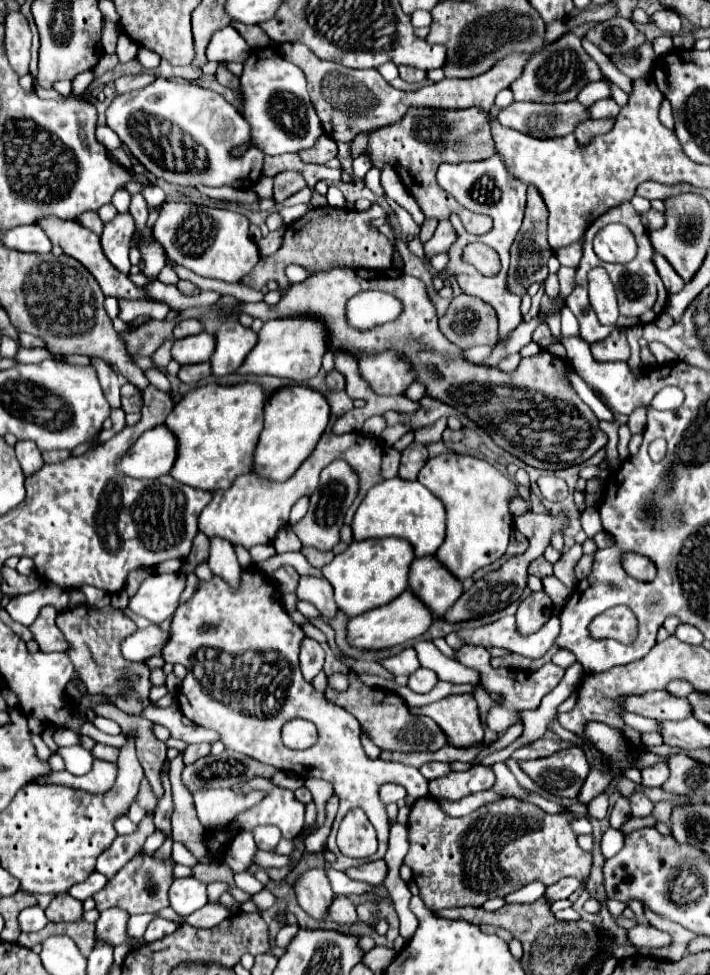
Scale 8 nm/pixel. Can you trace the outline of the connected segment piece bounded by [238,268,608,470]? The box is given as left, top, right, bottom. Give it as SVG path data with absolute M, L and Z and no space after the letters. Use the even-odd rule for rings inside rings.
M332 268L332 272L320 272L302 284L292 284L284 292L282 300L274 306L268 306L264 300L254 304L240 302L238 312L246 312L264 322L296 314L316 314L328 322L334 350L342 348L354 354L362 350L380 352L382 348L404 354L408 352L408 360L418 374L418 382L428 388L428 396L438 398L466 414L472 422L484 428L500 448L512 452L528 466L540 470L570 468L592 458L608 442L608 436L598 428L598 418L568 386L566 376L558 372L554 358L548 352L522 358L520 366L512 374L506 374L498 368L470 364L462 358L446 358L444 354L458 354L458 348L440 336L436 308L426 292L424 282L404 274L402 270L388 268L376 272ZM364 288L388 292L400 298L404 304L402 316L368 332L352 328L344 316L344 308L346 302L354 294L364 292Z

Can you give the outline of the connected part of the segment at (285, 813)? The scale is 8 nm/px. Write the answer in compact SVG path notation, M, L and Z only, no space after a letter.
M254 778L254 780L244 782L244 784L240 784L240 786L234 788L236 794L246 794L246 792L250 792L250 790L266 790L268 796L266 796L260 804L256 804L256 806L248 808L246 812L238 814L238 816L226 826L226 830L218 830L218 832L214 832L214 834L208 834L206 846L208 846L208 850L212 852L212 856L220 856L222 850L226 848L226 844L230 842L230 838L234 838L240 830L254 830L254 828L260 826L260 824L274 824L274 826L278 826L282 832L282 836L288 840L294 839L302 832L306 806L294 798L294 792L290 792L290 790L286 790L286 788L272 786L268 778Z

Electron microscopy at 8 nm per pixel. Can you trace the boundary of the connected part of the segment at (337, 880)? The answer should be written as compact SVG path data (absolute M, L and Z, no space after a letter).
M332 868L328 870L328 876L330 876L330 884L332 884L334 894L356 894L356 896L374 894L374 886L364 884L364 882L354 882L348 876L344 876L342 872L336 872Z

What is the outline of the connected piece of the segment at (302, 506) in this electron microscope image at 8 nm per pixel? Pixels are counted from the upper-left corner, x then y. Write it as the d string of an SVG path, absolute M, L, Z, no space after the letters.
M304 496L304 498L300 498L300 500L294 504L294 508L292 508L292 512L290 512L290 524L296 524L296 522L306 514L306 510L308 510L308 498Z

